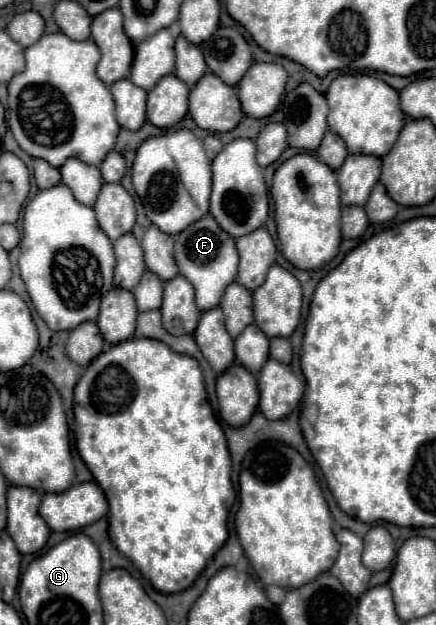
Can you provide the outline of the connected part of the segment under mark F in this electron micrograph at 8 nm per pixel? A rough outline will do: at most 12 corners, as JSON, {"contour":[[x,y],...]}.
{"contour":[[208,214],[176,236],[180,274],[204,312],[236,278],[238,252]]}

